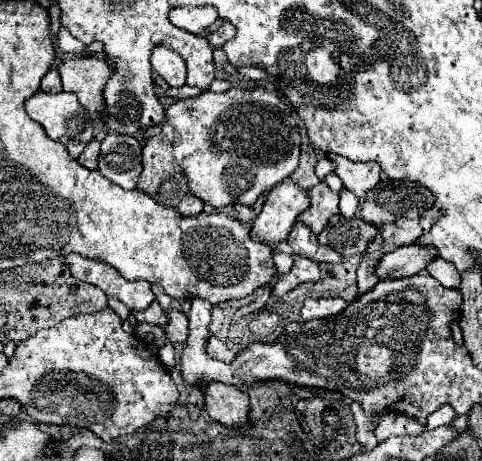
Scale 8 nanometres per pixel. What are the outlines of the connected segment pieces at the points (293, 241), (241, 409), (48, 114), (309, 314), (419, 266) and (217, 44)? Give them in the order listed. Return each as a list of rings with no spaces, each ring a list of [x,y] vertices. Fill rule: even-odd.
[[[296,220],[292,226],[292,232],[288,234],[288,244],[292,246],[292,252],[298,256],[306,256],[314,262],[330,262],[330,264],[338,264],[342,262],[342,254],[338,254],[336,250],[330,250],[328,246],[318,244],[318,238],[312,234],[312,230],[302,222]]]
[[[210,382],[204,388],[204,398],[206,398],[206,412],[210,414],[212,420],[228,426],[228,428],[238,428],[238,430],[248,430],[250,420],[248,420],[248,394],[226,384]]]
[[[36,92],[32,98],[26,100],[26,112],[32,120],[42,124],[46,130],[48,138],[58,140],[60,144],[66,146],[68,154],[72,158],[78,158],[84,150],[84,146],[92,140],[92,118],[84,106],[78,104],[76,96],[70,92],[60,92],[60,94],[48,94],[48,92]]]
[[[306,298],[302,308],[302,320],[314,320],[314,318],[328,318],[340,314],[348,304],[342,298]]]
[[[408,244],[402,248],[396,248],[394,252],[382,256],[380,264],[376,266],[376,274],[380,278],[406,278],[422,272],[428,262],[432,262],[438,256],[434,246],[422,246],[422,244]]]
[[[224,22],[224,26],[220,26],[216,32],[208,32],[206,38],[208,38],[210,46],[214,46],[214,48],[222,48],[230,38],[234,38],[234,34],[236,34],[234,26],[232,26],[230,22]]]

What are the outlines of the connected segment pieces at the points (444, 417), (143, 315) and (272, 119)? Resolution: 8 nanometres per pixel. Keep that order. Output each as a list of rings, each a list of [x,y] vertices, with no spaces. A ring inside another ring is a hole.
[[[442,406],[442,408],[438,408],[436,412],[432,412],[432,414],[428,416],[426,428],[428,428],[428,430],[434,430],[434,428],[438,428],[438,426],[450,426],[454,418],[456,418],[456,412],[452,410],[452,406]]]
[[[156,300],[146,310],[134,312],[134,318],[136,318],[136,322],[148,322],[148,324],[158,324],[158,326],[164,326],[168,322],[164,310],[160,308],[160,304]]]
[[[264,86],[252,90],[230,88],[226,92],[206,90],[200,96],[174,102],[166,110],[166,122],[174,128],[174,154],[176,162],[188,176],[190,192],[216,210],[228,204],[254,204],[260,194],[286,180],[298,166],[300,132],[296,126],[296,114],[276,90]]]

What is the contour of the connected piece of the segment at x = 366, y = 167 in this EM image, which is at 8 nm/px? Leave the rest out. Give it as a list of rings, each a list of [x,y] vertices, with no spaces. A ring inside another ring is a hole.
[[[328,154],[332,162],[336,162],[336,174],[344,182],[344,186],[354,192],[360,200],[380,182],[380,166],[376,162],[352,162],[344,156]]]

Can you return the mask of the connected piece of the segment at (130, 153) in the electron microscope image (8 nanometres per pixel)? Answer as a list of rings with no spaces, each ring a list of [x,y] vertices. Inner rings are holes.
[[[106,134],[98,160],[98,172],[114,184],[132,190],[142,172],[142,146],[132,136]]]

